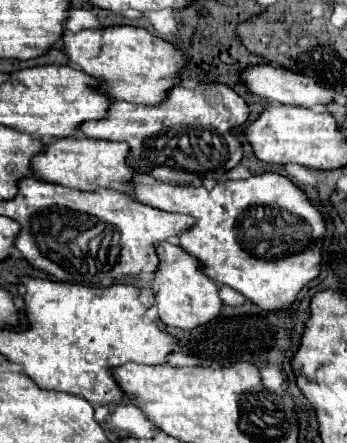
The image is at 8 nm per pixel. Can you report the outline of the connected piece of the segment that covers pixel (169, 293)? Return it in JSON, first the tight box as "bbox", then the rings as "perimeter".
{"bbox":[152,242,222,328],"perimeter":[[[170,242],[156,244],[156,254],[160,264],[154,272],[152,284],[156,292],[156,306],[160,312],[160,320],[166,326],[176,328],[196,328],[214,320],[220,314],[222,300],[218,298],[218,286],[198,270],[198,260],[186,254],[180,246]]]}

